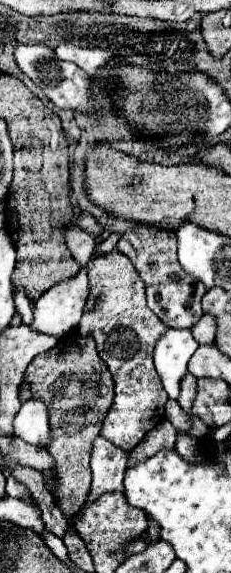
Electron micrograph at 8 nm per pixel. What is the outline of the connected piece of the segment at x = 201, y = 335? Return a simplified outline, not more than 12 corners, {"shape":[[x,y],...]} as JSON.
{"shape":[[203,314],[195,324],[193,338],[199,344],[213,344],[215,320]]}

